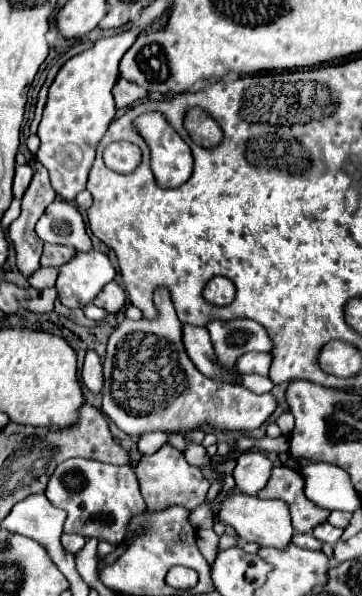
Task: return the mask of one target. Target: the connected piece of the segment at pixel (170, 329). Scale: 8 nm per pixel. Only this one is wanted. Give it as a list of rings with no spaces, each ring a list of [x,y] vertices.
[[[157,287],[153,293],[153,301],[155,307],[159,309],[157,319],[153,321],[123,319],[117,325],[117,329],[109,335],[107,351],[103,359],[103,413],[121,431],[137,437],[151,431],[189,431],[203,425],[209,425],[219,431],[241,431],[241,433],[261,427],[277,407],[275,397],[271,393],[263,393],[263,395],[251,393],[241,385],[217,383],[213,379],[207,379],[203,373],[199,373],[183,347],[181,321],[175,315],[169,289]]]

